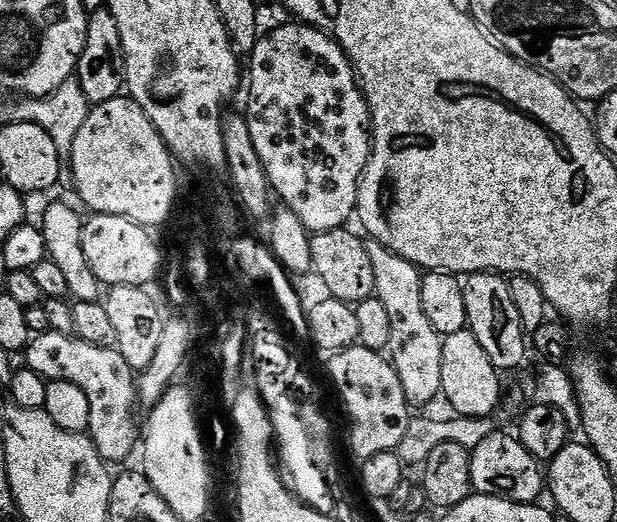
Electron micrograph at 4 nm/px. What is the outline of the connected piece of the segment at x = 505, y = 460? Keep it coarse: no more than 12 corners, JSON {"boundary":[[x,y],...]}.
{"boundary":[[506,432],[471,451],[474,491],[533,504],[542,462]]}

